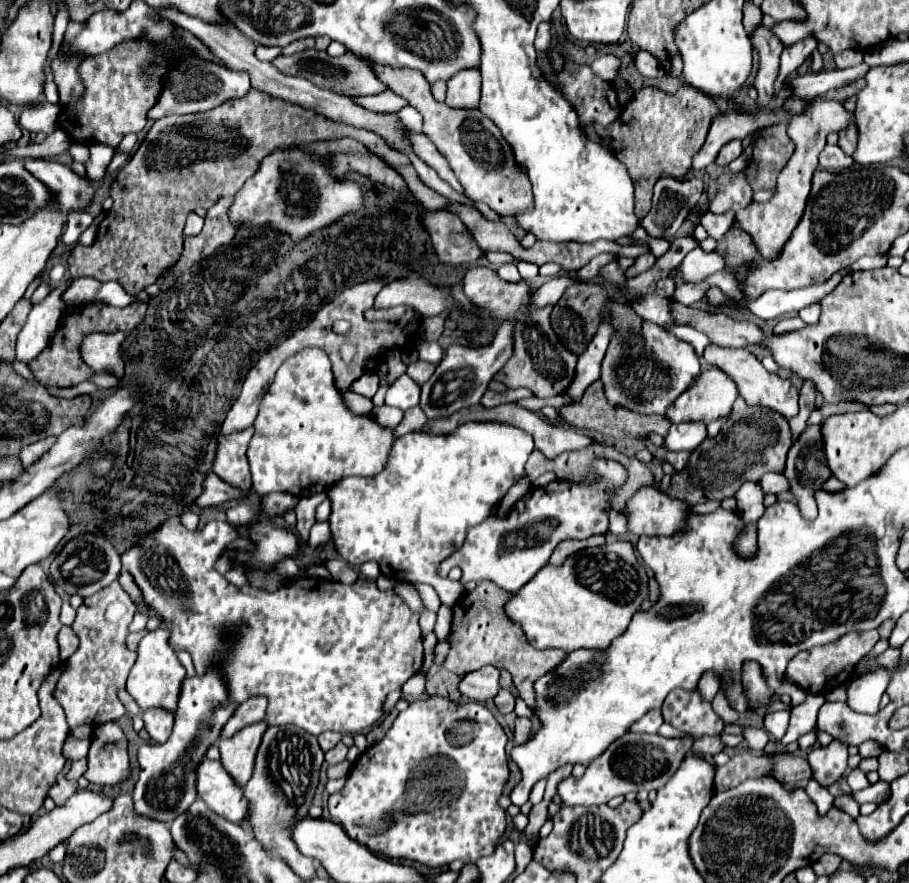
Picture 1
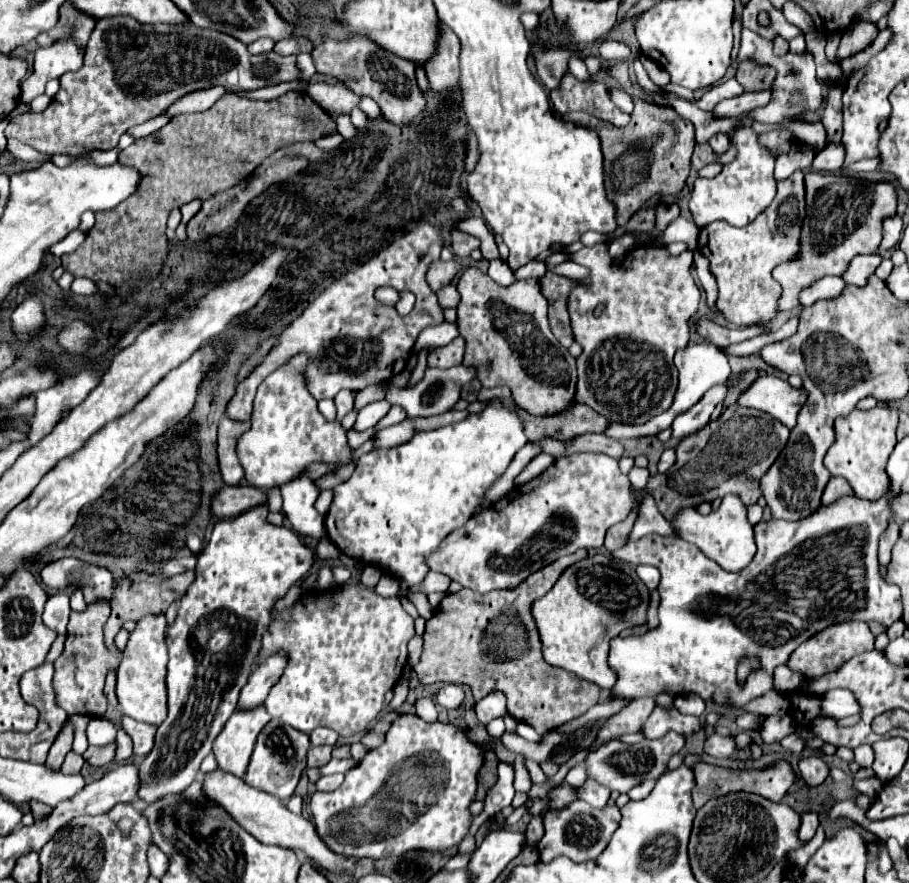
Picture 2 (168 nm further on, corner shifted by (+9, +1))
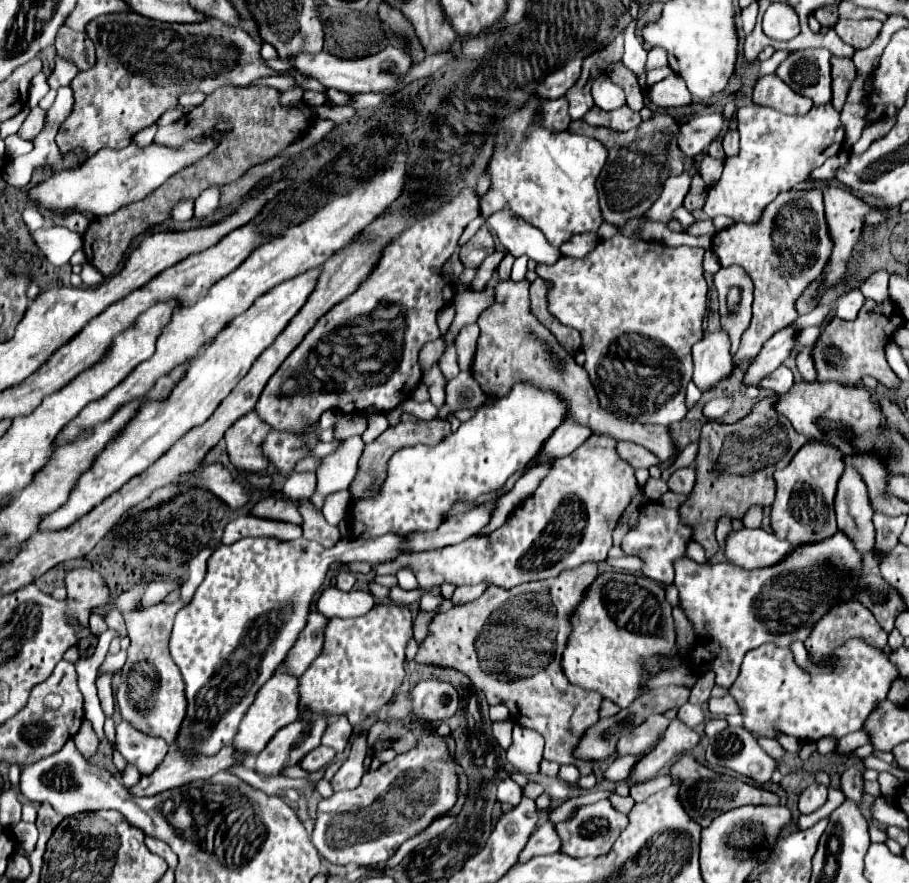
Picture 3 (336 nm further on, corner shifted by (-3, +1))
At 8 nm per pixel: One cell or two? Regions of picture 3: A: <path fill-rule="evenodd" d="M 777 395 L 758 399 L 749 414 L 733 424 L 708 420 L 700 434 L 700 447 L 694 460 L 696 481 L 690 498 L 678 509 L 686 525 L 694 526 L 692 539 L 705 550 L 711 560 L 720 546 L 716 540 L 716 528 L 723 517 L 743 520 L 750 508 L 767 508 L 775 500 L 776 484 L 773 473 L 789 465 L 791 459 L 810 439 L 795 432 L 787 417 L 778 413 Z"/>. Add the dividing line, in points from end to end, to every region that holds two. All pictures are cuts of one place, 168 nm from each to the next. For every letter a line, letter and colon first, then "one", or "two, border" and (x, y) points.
A: one

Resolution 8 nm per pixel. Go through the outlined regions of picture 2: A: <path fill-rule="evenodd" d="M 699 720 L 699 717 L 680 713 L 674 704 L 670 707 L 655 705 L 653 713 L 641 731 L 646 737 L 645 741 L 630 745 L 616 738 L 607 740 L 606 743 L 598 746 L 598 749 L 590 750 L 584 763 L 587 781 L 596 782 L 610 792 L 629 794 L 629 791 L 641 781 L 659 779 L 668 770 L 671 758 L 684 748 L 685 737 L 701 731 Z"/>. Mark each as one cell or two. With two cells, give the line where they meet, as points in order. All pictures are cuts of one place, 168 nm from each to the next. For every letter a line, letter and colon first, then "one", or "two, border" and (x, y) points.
A: two, border (685, 736), (678, 732), (670, 731), (659, 738), (646, 740)

